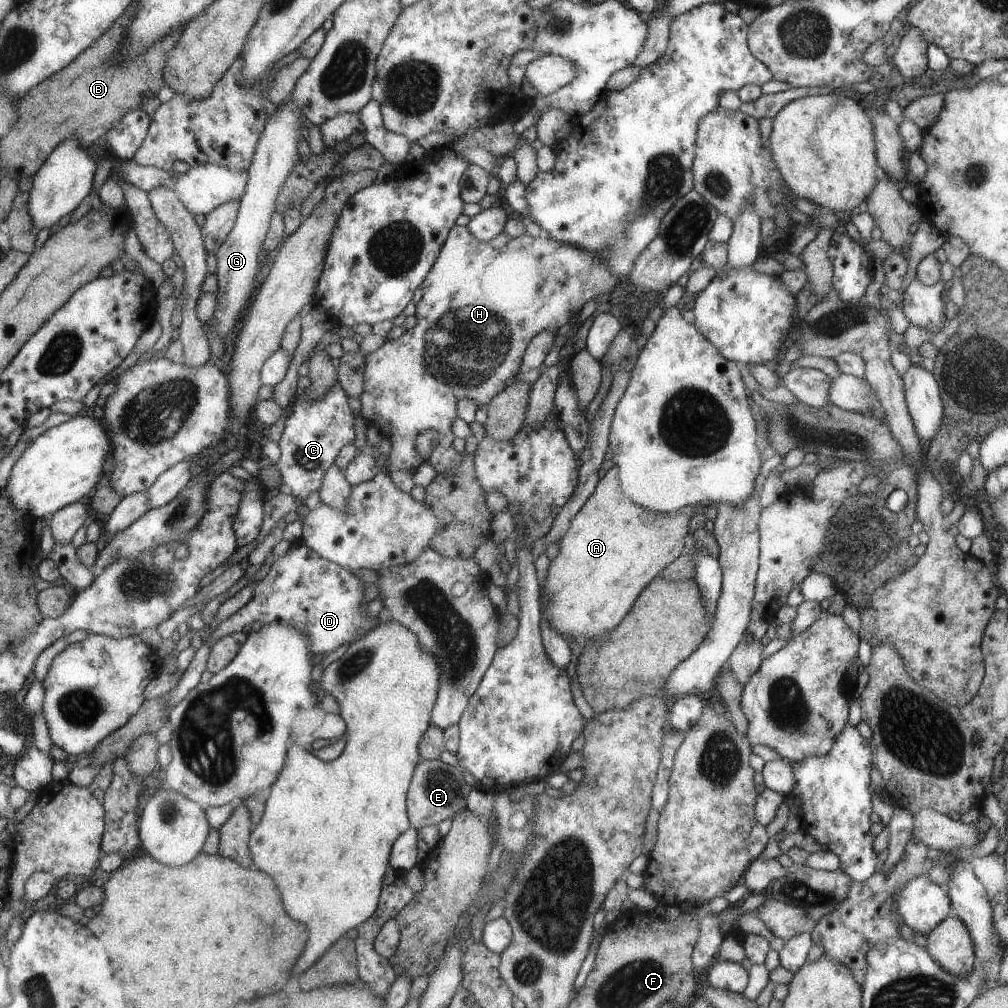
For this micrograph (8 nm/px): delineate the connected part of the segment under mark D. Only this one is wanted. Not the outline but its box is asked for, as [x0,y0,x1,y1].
[167,543,382,713]

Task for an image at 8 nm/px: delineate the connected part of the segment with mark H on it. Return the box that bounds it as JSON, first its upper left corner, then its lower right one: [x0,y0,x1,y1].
[355,225,620,474]

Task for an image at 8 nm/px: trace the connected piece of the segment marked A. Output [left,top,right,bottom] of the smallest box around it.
[542,465,691,640]

